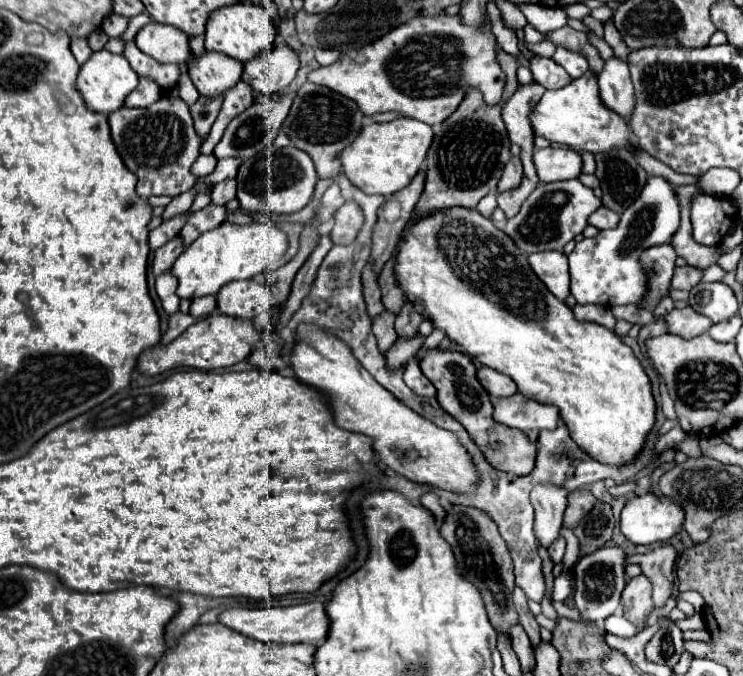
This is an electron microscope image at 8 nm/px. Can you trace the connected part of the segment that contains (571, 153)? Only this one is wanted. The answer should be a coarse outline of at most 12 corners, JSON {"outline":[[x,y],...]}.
{"outline":[[539,149],[533,155],[543,183],[575,179],[583,159],[575,149]]}

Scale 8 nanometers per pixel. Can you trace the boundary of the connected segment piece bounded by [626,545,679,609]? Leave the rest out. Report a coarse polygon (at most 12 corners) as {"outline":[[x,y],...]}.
{"outline":[[669,545],[627,556],[653,583],[653,609],[673,593],[679,553]]}

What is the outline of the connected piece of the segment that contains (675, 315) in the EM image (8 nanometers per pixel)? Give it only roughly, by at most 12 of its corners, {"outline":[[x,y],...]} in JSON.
{"outline":[[691,307],[665,315],[669,333],[693,339],[709,331],[713,321]]}

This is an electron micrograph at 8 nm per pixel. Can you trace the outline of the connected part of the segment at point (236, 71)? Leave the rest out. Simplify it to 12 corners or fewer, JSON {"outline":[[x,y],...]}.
{"outline":[[223,53],[189,61],[203,97],[217,97],[241,79],[243,63]]}

